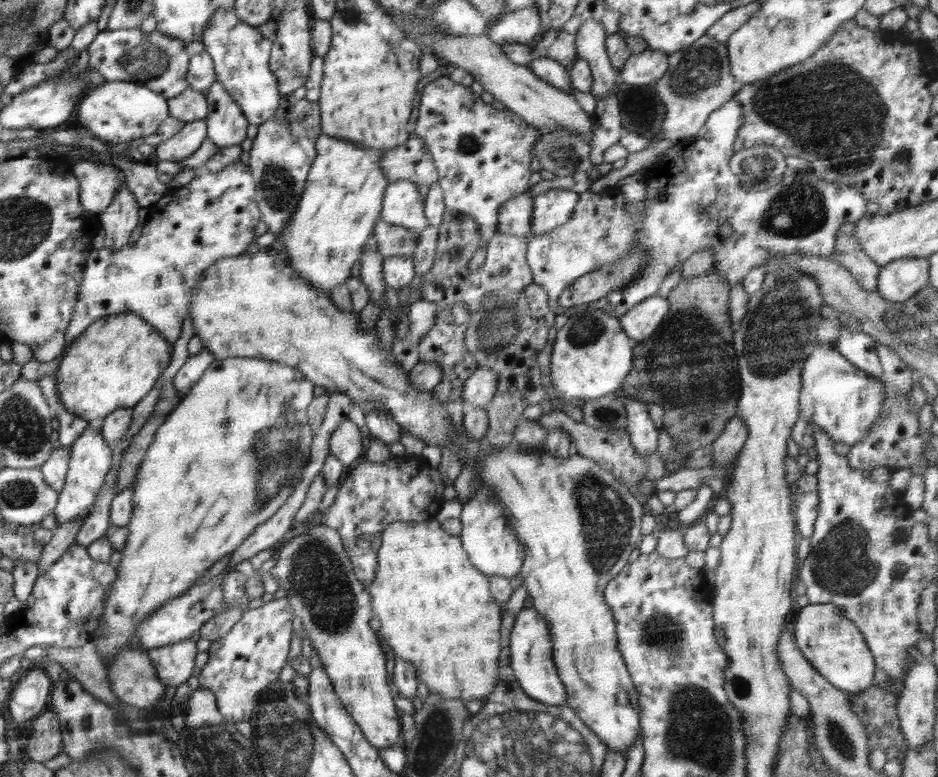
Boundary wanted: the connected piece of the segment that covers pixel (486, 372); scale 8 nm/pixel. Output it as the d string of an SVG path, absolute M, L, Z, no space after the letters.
M477 367L466 379L464 386L464 401L468 406L485 408L492 401L498 387L496 369Z

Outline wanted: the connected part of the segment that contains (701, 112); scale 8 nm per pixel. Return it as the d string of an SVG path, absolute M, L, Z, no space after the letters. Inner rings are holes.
M708 35L701 36L688 47L668 55L667 60L667 71L655 82L654 88L666 107L661 137L678 142L696 135L708 115L734 97L740 90L740 84L732 76L726 44L717 42Z

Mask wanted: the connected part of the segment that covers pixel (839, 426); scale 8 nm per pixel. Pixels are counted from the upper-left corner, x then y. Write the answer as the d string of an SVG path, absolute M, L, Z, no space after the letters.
M818 346L807 355L802 367L799 395L800 416L826 432L835 443L854 445L873 427L881 412L884 388L880 380L856 368L835 348Z

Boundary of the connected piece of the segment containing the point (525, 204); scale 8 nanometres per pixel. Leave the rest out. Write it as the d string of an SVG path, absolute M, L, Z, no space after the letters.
M522 194L508 200L498 210L498 230L530 238L530 224L534 214L534 195Z

